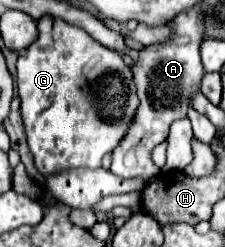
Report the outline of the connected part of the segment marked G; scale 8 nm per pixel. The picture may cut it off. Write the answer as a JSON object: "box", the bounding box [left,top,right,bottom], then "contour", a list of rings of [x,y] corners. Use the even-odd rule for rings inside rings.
{"box":[17,16,133,176],"contour":[[[41,16],[37,20],[37,28],[39,28],[39,38],[17,60],[17,88],[21,98],[21,114],[27,132],[27,144],[35,158],[35,164],[43,176],[75,166],[101,166],[101,158],[107,152],[111,152],[115,144],[119,144],[119,140],[125,136],[129,128],[125,120],[129,118],[131,122],[133,112],[125,114],[123,122],[117,124],[103,120],[95,106],[95,96],[91,94],[91,86],[95,86],[101,78],[111,74],[117,74],[125,82],[131,82],[131,70],[125,64],[125,60],[119,56],[119,52],[103,48],[103,44],[93,40],[83,28],[67,24],[61,18]]]}

